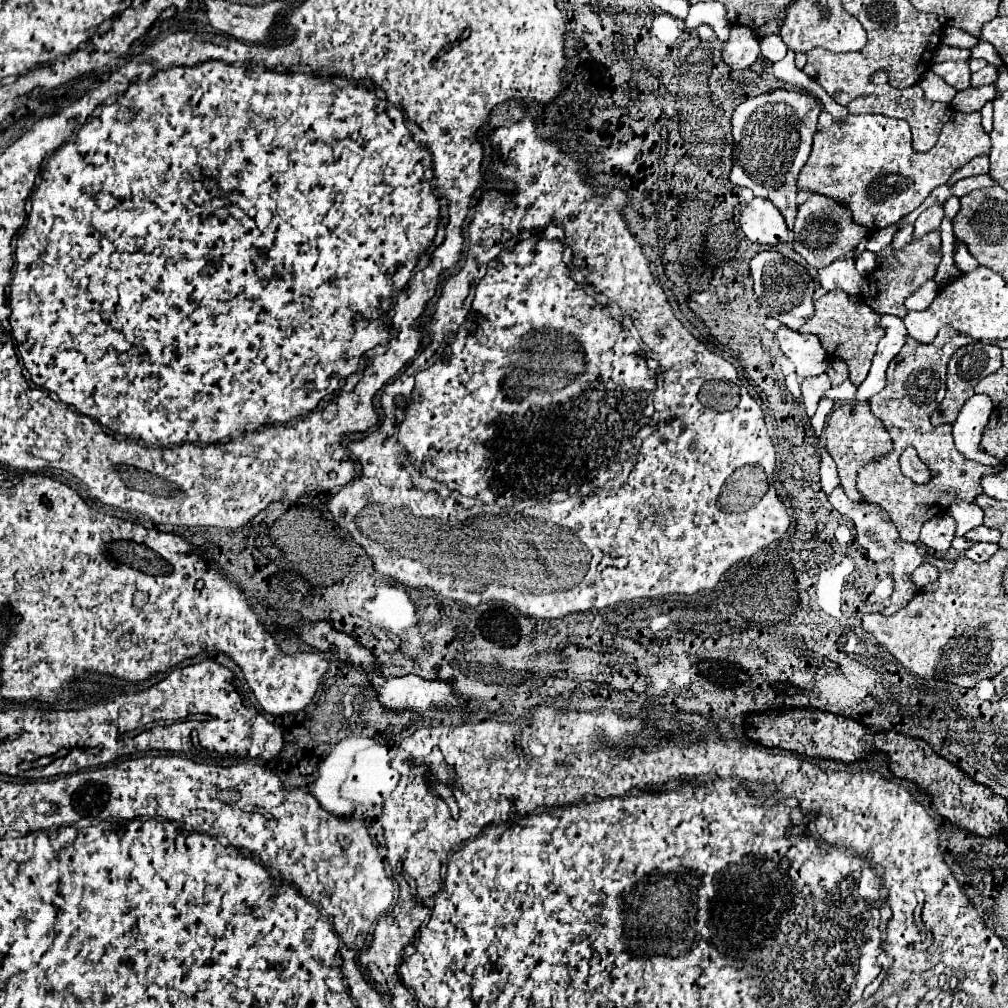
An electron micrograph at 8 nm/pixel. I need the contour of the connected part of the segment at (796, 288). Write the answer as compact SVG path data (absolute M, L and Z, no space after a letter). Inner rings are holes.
M760 252L750 260L750 274L758 302L766 308L768 316L780 320L792 330L798 330L814 316L814 280L802 264L778 252Z

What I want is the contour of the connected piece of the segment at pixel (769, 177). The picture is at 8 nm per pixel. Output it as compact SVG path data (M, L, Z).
M780 88L744 100L744 104L734 110L736 116L732 116L734 166L730 172L730 180L738 176L744 182L736 180L736 186L746 186L754 192L754 196L770 200L784 215L791 231L798 210L796 180L810 156L812 136L816 134L816 124L821 111L821 105L810 94Z

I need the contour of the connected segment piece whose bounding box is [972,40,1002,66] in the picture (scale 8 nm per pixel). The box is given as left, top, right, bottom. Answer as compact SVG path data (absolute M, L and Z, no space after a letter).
M980 40L980 42L974 46L972 56L974 56L974 58L984 58L984 60L988 60L988 62L994 64L994 66L1000 66L1000 64L1002 64L1002 58L1000 58L998 52L994 50L994 46L988 44L988 42L984 42L984 40Z

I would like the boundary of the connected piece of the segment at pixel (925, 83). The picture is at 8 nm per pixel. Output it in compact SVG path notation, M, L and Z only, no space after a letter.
M928 70L924 74L924 78L920 80L920 86L924 90L926 100L932 100L932 102L946 102L946 104L950 104L954 100L954 96L956 96L956 88L952 88L950 84L946 84L932 70Z

